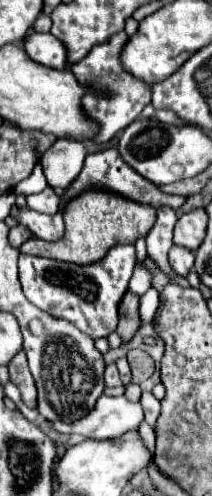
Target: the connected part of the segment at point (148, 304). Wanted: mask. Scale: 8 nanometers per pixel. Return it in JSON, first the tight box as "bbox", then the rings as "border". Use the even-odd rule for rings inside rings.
{"bbox":[139,288,159,328],"border":[[[155,288],[147,290],[147,294],[141,296],[141,300],[139,300],[139,322],[141,322],[141,328],[153,320],[157,304],[159,304],[159,292]]]}

